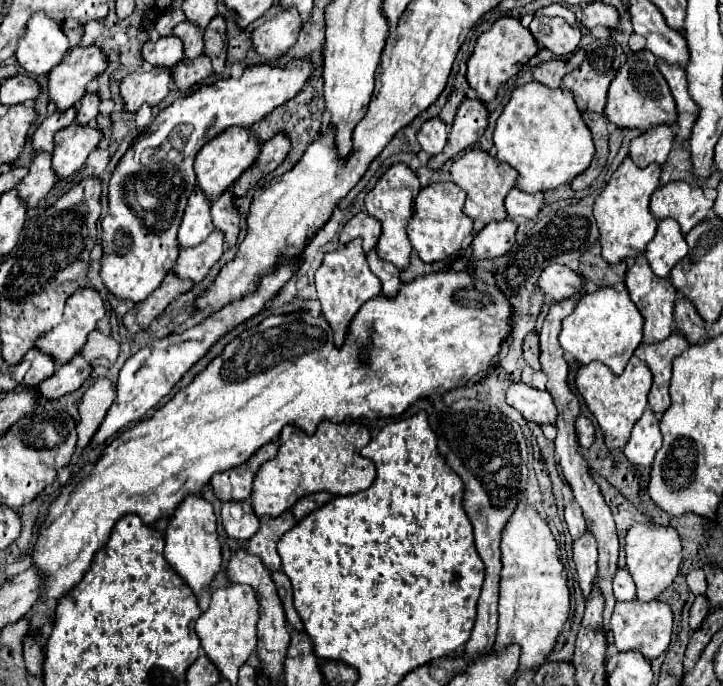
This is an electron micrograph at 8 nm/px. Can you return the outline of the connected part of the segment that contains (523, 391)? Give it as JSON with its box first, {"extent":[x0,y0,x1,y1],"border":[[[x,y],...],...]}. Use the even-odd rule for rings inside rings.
{"extent":[506,383,556,423],"border":[[[512,383],[506,391],[506,403],[522,413],[526,421],[554,423],[556,421],[556,405],[548,391],[538,391],[524,383]]]}

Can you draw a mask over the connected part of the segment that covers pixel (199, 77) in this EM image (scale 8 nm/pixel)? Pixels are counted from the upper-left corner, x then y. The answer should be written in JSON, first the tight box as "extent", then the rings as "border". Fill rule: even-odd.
{"extent":[172,55,212,91],"border":[[[200,55],[198,59],[192,59],[192,61],[182,59],[172,71],[172,79],[180,91],[188,91],[190,87],[204,81],[210,75],[212,75],[212,65],[206,55]]]}

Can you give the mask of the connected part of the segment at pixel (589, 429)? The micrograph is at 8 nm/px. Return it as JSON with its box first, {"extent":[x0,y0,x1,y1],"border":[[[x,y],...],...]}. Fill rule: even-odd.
{"extent":[576,415,594,449],"border":[[[578,415],[576,417],[576,437],[578,437],[578,445],[588,449],[594,441],[594,427],[592,427],[592,421],[586,417],[586,415]]]}

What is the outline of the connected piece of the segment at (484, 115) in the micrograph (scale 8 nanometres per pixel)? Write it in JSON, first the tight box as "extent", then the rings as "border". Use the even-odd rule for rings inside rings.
{"extent":[428,99,488,169],"border":[[[464,99],[458,107],[458,113],[452,123],[452,131],[448,135],[448,143],[440,155],[432,155],[428,161],[430,169],[440,169],[454,155],[462,153],[466,147],[474,145],[488,125],[488,111],[478,99]]]}

